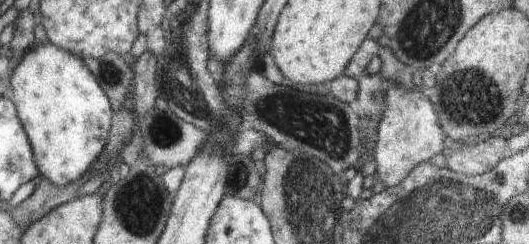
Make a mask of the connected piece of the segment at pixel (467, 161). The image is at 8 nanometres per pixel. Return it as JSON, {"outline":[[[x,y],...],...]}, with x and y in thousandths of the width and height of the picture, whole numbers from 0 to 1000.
{"outline":[[[947,557],[921,566],[905,590],[896,578],[894,598],[890,582],[885,590],[885,623],[862,623],[843,648],[843,689],[866,713],[907,721],[938,689],[941,664],[964,631],[962,598]]]}

